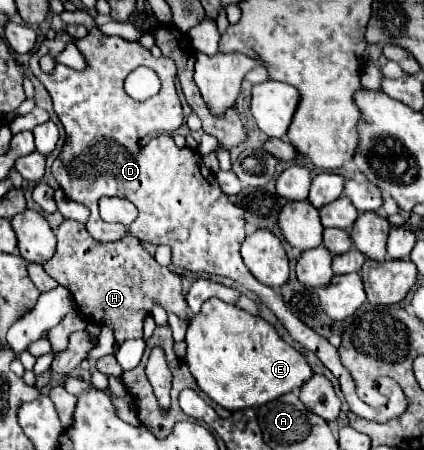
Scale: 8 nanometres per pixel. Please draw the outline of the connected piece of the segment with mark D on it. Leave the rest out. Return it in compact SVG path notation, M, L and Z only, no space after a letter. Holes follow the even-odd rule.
M97 26L89 30L85 38L73 38L65 30L57 32L55 38L43 40L39 48L31 54L31 72L41 80L47 92L53 98L53 108L67 132L65 146L59 158L53 162L53 176L59 182L61 190L75 202L85 204L91 210L89 222L97 222L97 226L87 226L89 234L99 242L113 242L125 236L127 232L143 242L151 242L155 246L169 246L173 252L173 266L191 270L191 272L205 272L205 274L219 274L235 280L243 288L257 294L257 298L283 322L287 332L295 342L303 348L309 348L317 354L317 358L333 372L333 376L341 384L341 392L345 400L361 418L385 422L399 416L405 410L405 396L401 388L389 380L381 378L375 382L381 388L381 394L387 396L387 404L381 410L365 404L357 396L357 386L349 374L349 370L341 364L339 352L331 346L323 336L315 330L305 326L291 310L283 304L279 290L273 290L261 282L257 282L249 270L245 270L241 262L241 242L245 240L245 218L243 210L235 206L225 192L219 190L217 178L209 172L203 164L201 154L193 148L177 148L169 132L175 132L183 122L181 102L175 88L175 64L169 58L153 58L151 52L139 44L123 40L121 36L107 36ZM73 42L79 52L87 60L85 70L73 70L61 62L55 64L53 72L43 72L39 60L45 54L59 56L61 50ZM137 66L149 66L157 72L161 80L161 92L145 102L135 102L127 96L123 82ZM167 132L167 134L163 134ZM147 134L161 134L155 136L147 146L139 145L139 140ZM122 145L122 146L119 146ZM101 196L119 197L129 200L137 206L139 216L129 226L103 226L99 218L97 200Z

